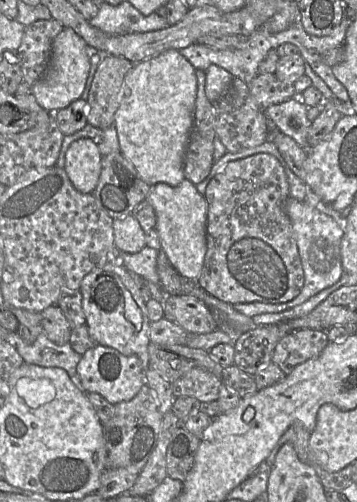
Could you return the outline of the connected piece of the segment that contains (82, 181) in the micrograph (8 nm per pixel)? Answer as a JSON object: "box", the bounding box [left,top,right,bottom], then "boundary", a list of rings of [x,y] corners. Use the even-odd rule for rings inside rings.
{"box":[64,139,102,194],"boundary":[[[92,139],[74,141],[65,155],[64,170],[76,190],[92,194],[101,174],[102,155]]]}

